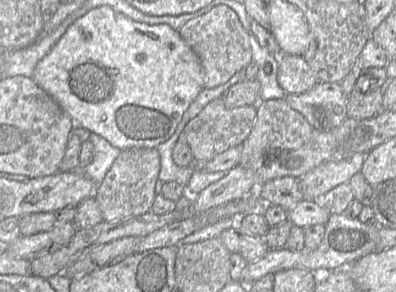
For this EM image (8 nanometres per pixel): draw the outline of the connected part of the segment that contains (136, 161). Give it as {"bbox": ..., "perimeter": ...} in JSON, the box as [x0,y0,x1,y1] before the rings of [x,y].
{"bbox":[93,147,161,221],"perimeter":[[[134,147],[121,150],[93,194],[99,204],[103,219],[106,221],[124,220],[151,211],[160,168],[161,157],[157,148]]]}

